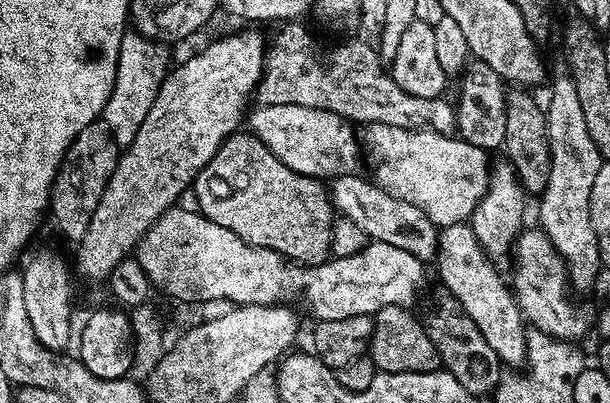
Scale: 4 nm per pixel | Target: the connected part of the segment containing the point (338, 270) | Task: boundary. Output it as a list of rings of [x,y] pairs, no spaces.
[[[174,205],[160,215],[153,224],[153,228],[146,233],[141,239],[140,243],[135,248],[135,258],[139,265],[146,273],[150,284],[154,288],[157,287],[161,291],[166,291],[173,299],[182,299],[185,303],[209,303],[212,299],[226,299],[229,305],[244,305],[250,303],[251,305],[267,305],[272,307],[274,305],[285,305],[290,301],[289,299],[297,299],[302,295],[307,302],[313,306],[314,320],[326,323],[327,321],[343,321],[343,317],[359,317],[360,315],[375,316],[377,311],[383,309],[384,306],[401,306],[408,308],[409,302],[417,295],[417,290],[421,287],[421,282],[425,279],[425,271],[423,268],[422,260],[417,259],[411,253],[405,252],[403,249],[395,249],[395,245],[387,245],[386,243],[374,243],[372,241],[367,244],[359,253],[355,253],[346,259],[330,258],[324,263],[316,265],[298,265],[283,256],[275,253],[274,251],[263,249],[262,247],[252,247],[250,243],[245,243],[235,232],[227,229],[223,225],[215,225],[215,221],[211,221],[208,217],[201,214],[200,210],[192,209],[188,211],[187,208],[181,207],[182,205]]]

